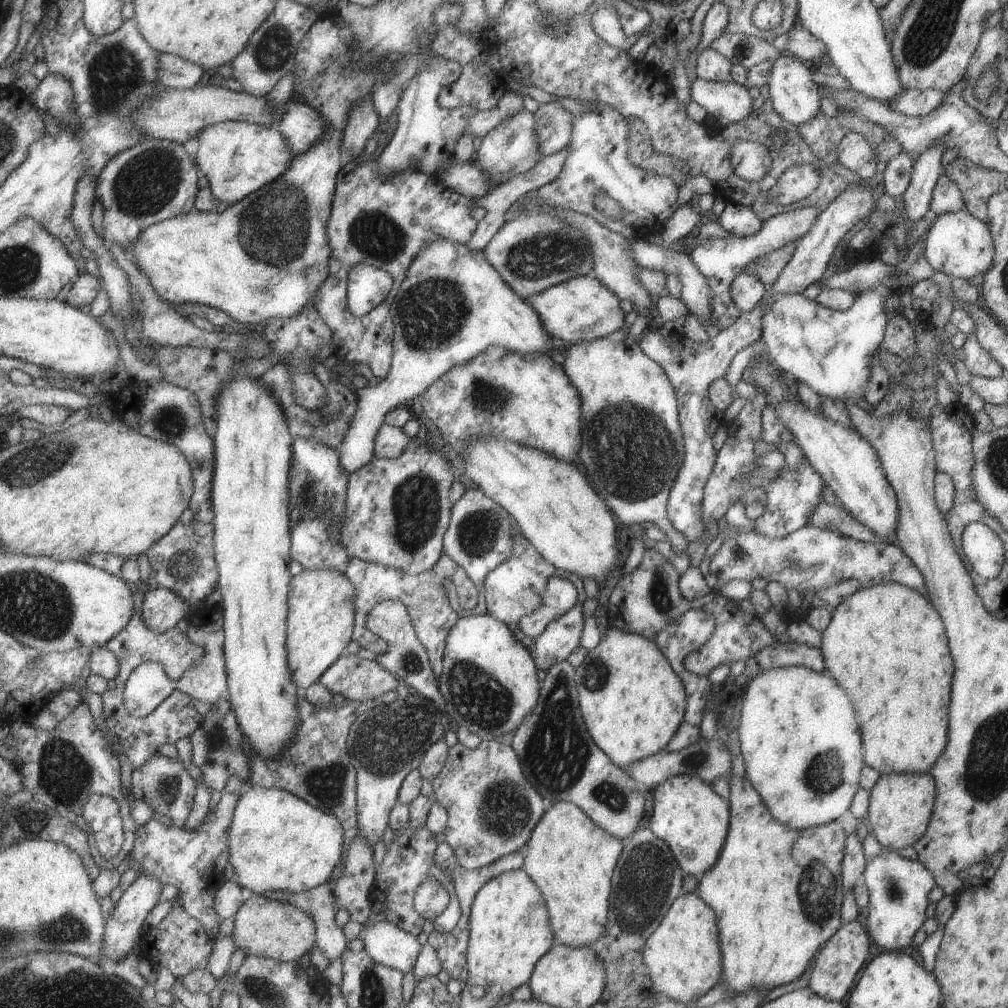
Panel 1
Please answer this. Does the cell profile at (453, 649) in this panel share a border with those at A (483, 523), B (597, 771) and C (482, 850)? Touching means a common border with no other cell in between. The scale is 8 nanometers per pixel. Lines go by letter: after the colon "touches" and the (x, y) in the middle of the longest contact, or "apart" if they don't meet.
A: touches (471, 615)
B: touches (530, 708)
C: touches (489, 739)

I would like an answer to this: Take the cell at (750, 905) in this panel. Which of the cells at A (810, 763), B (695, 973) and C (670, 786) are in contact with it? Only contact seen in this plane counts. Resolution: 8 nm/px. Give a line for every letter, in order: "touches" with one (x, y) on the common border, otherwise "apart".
A: touches (777, 819)
B: touches (717, 931)
C: touches (724, 839)

